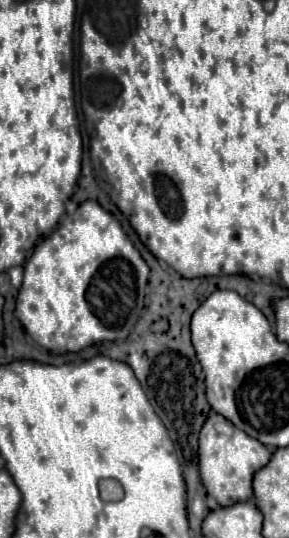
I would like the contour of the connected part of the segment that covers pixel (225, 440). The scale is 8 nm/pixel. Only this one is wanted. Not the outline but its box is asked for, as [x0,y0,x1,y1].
[199,412,271,506]

